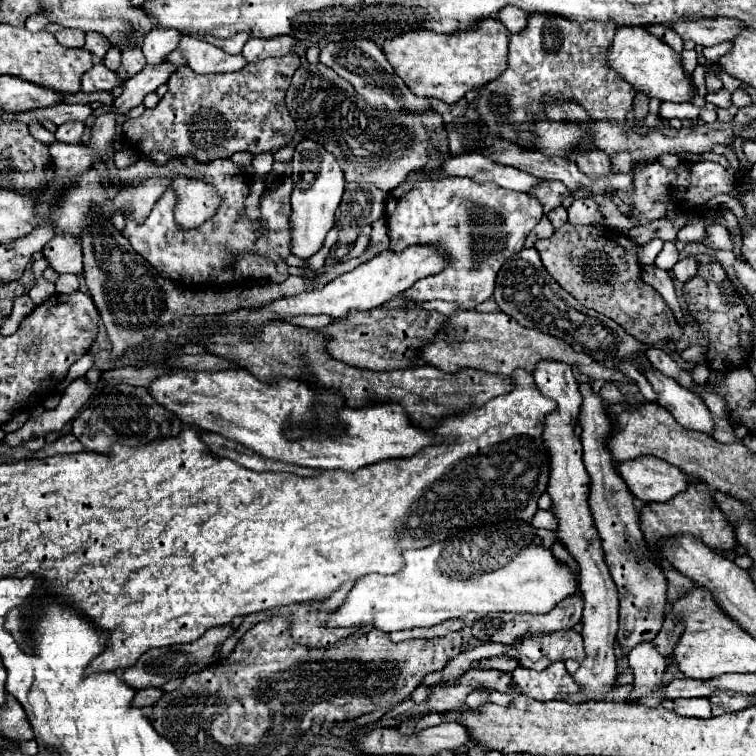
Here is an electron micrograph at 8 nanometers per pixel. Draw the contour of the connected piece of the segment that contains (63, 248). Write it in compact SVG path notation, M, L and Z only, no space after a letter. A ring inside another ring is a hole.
M57 233L45 247L43 255L49 259L49 265L57 273L83 273L83 257L79 239L71 233Z

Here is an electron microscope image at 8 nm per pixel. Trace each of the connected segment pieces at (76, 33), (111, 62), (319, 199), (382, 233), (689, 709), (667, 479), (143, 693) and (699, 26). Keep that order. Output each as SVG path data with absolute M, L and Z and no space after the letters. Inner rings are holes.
M61 29L55 33L55 37L65 47L83 47L85 43L85 31L81 29Z
M109 49L105 59L103 59L103 65L107 69L111 69L111 71L117 71L119 65L121 65L121 51L119 49Z
M303 139L293 153L293 195L291 195L291 229L293 229L293 247L291 251L297 257L311 257L317 253L325 241L327 231L335 225L335 211L341 203L343 189L345 189L345 177L339 167L339 161L317 141L313 139Z
M377 219L373 225L373 241L375 241L375 249L379 251L385 251L387 245L389 245L389 235L387 235L387 225L385 225L385 219Z
M693 697L693 699L679 699L675 701L675 713L683 717L711 717L711 705L707 697Z
M639 457L617 463L617 471L627 483L629 491L641 501L669 501L689 487L687 473L655 457Z
M145 687L145 689L139 689L139 691L135 693L135 705L139 705L139 707L155 705L161 695L163 695L163 689L159 689L159 687Z
M725 17L715 19L697 19L697 21L677 21L671 29L683 39L693 41L701 47L711 47L723 41L731 41L745 25L741 21L731 21Z

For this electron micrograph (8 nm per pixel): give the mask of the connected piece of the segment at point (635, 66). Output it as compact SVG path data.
M619 27L607 49L607 67L617 71L635 91L655 97L659 101L685 103L693 97L691 77L683 73L679 55L661 39L651 35L645 27Z

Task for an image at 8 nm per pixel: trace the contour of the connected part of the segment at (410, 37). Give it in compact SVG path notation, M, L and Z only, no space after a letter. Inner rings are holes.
M499 19L483 21L475 33L439 35L435 31L411 31L383 43L383 53L395 67L395 73L419 97L435 97L445 103L459 101L467 91L483 87L507 69L511 33Z

